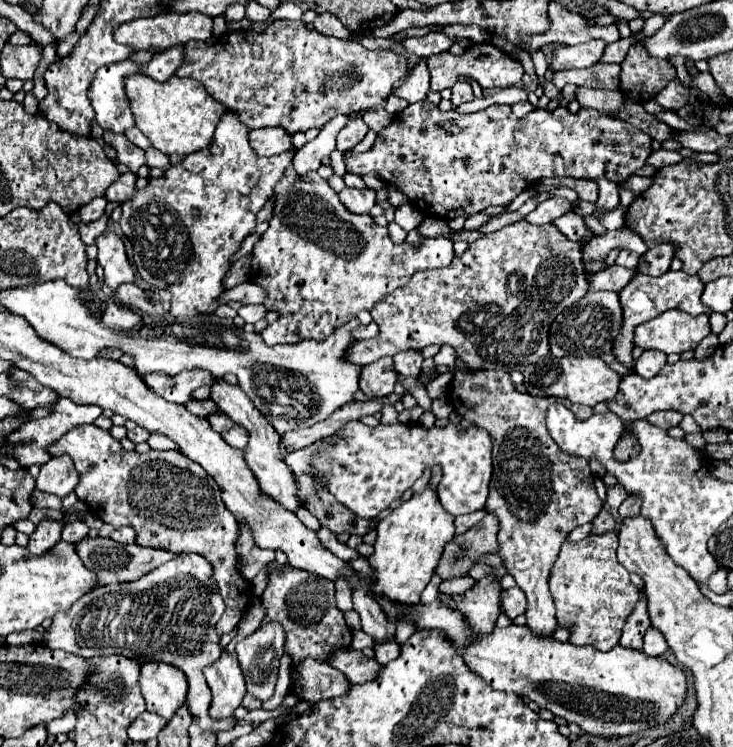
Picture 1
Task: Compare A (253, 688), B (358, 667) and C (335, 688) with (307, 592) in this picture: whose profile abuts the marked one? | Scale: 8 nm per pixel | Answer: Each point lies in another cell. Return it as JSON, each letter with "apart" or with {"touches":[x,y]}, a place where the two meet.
{"A":{"touches":[283,631]},"B":{"touches":[337,652]},"C":{"touches":[311,658]}}

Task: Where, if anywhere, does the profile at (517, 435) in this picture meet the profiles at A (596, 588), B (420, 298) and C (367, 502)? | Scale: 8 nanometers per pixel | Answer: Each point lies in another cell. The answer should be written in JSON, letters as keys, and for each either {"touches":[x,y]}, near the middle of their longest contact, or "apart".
{"A":{"touches":[548,584]},"B":{"touches":[493,369]},"C":{"touches":[491,458]}}

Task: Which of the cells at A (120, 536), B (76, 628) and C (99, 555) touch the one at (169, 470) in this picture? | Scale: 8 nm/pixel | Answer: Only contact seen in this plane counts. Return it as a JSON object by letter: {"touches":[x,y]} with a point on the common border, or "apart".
{"A":{"touches":[130,526]},"B":{"touches":[216,584]},"C":{"touches":[156,547]}}

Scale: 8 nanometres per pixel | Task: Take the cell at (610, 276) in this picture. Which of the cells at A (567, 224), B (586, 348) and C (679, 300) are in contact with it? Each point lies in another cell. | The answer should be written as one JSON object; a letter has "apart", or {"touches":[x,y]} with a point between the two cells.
{"A":"apart","B":{"touches":[603,289]},"C":{"touches":[628,283]}}

